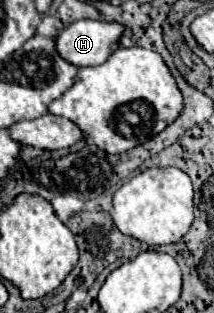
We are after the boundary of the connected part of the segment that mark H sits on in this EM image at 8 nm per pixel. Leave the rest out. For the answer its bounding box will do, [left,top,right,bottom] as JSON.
[55,19,123,65]

